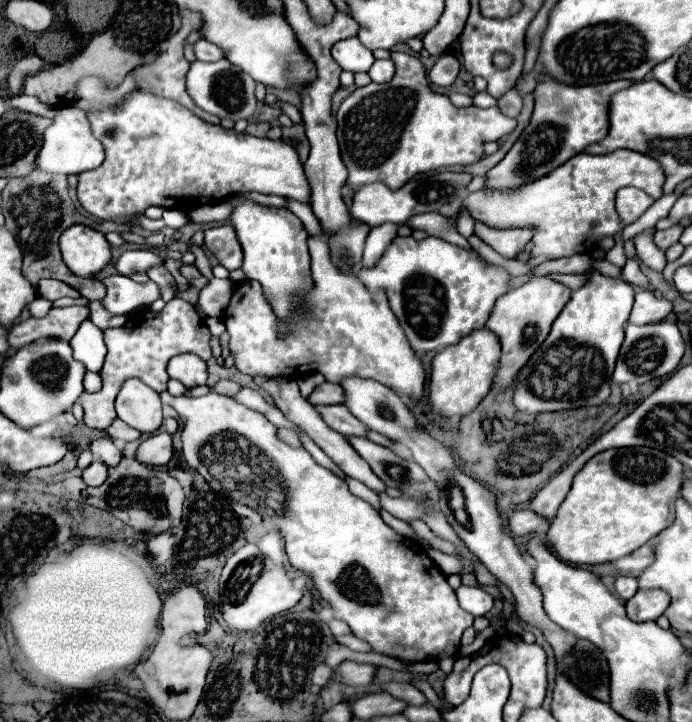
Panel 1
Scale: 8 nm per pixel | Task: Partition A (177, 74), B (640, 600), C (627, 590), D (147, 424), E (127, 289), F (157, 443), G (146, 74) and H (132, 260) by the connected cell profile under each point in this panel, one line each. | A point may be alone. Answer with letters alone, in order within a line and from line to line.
A G
B
C
D
E
F
H

